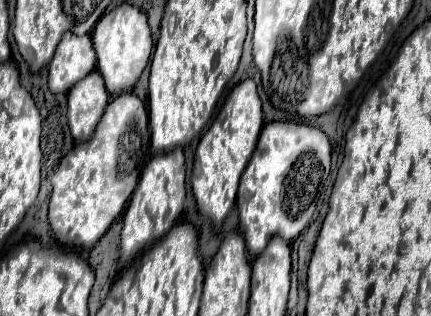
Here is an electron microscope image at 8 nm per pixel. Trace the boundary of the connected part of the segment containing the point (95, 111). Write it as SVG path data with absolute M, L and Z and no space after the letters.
M90 72L68 92L68 126L76 142L90 140L104 108L108 106L108 90L100 72Z

